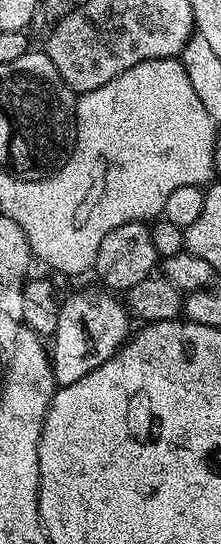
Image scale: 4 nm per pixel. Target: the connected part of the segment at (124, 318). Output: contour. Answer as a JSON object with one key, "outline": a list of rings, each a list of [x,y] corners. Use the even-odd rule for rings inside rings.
{"outline":[[[104,288],[96,289],[81,290],[60,303],[57,330],[51,337],[53,381],[58,387],[83,380],[87,372],[99,368],[99,364],[106,362],[131,337],[131,315],[122,299]]]}

